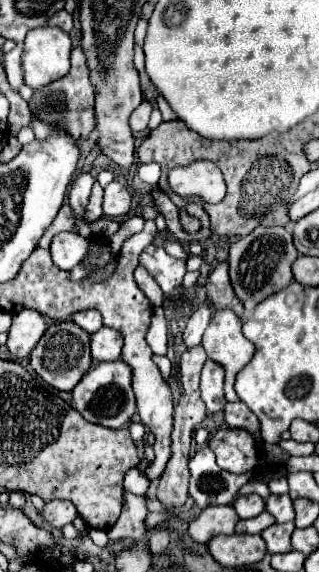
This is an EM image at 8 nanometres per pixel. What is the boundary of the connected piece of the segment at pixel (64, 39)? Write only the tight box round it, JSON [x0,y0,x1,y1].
[23,26,71,88]

